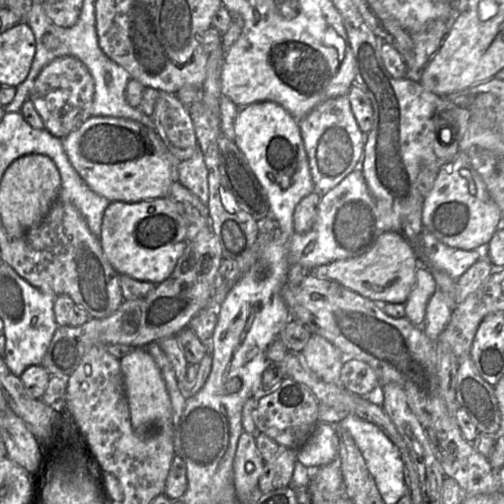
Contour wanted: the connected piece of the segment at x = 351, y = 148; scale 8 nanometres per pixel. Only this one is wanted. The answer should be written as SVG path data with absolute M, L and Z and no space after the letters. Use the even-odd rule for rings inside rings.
M348 95L330 98L318 104L298 122L315 186L314 192L323 195L361 163L367 134L361 131L353 115Z

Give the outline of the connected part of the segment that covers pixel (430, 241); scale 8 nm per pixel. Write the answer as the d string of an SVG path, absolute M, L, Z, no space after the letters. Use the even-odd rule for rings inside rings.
M428 229L420 233L420 246L424 255L437 269L458 280L476 261L488 257L488 244L474 250L450 247L439 241Z

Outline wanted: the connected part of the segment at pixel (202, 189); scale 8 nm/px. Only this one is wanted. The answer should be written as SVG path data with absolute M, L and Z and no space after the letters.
M199 147L189 159L178 164L177 179L182 186L197 196L204 205L208 205L208 171Z

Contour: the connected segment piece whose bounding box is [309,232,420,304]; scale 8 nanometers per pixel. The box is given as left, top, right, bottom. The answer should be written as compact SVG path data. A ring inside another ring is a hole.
M384 232L367 253L317 266L311 269L309 274L338 282L372 301L405 304L415 285L419 266L418 250L415 250L402 233Z

